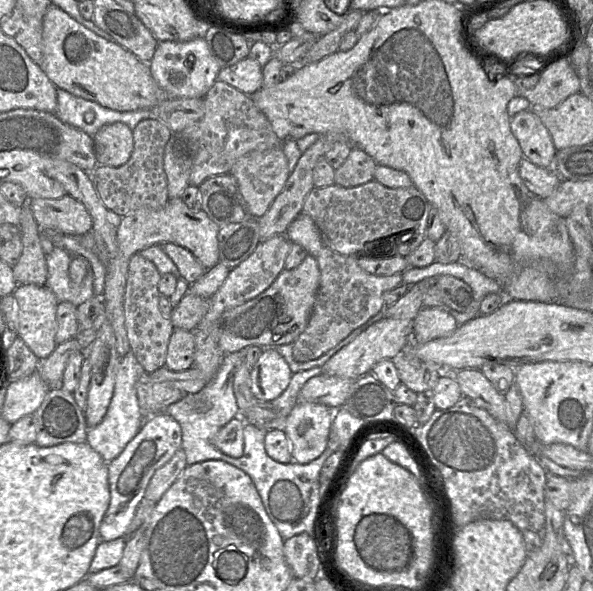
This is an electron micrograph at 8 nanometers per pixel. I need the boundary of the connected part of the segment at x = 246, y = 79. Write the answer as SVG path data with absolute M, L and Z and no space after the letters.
M246 57L231 66L221 68L217 79L252 95L262 88L262 67L254 59Z

